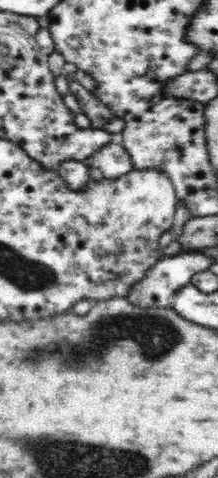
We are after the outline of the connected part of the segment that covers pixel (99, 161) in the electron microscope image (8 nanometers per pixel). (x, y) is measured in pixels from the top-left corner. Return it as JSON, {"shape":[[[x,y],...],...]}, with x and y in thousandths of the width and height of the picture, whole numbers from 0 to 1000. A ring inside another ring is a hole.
{"shape":[[[495,299],[427,324],[431,345],[477,364],[477,374],[532,377],[615,356],[601,328],[564,308]]]}

